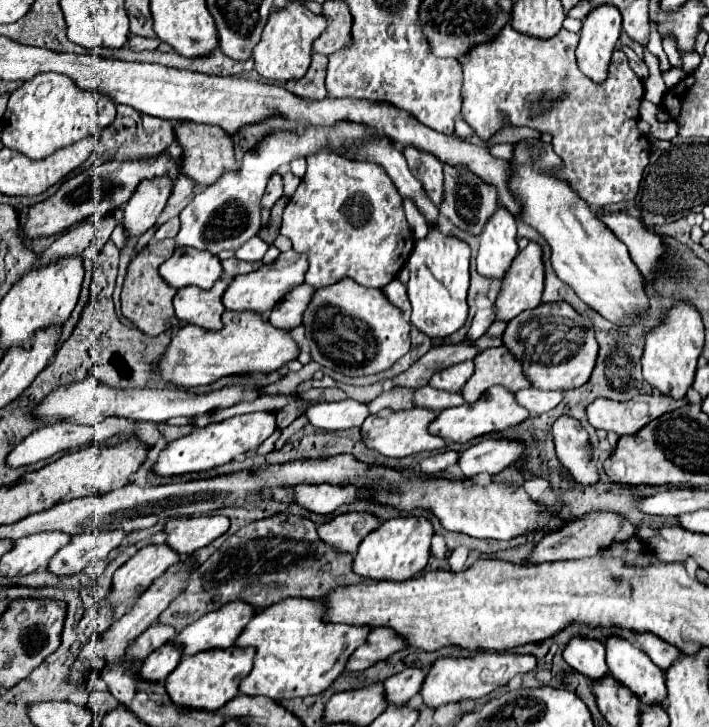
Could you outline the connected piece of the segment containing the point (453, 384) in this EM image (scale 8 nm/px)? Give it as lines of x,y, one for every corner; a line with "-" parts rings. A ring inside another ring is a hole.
463,362
463,364
455,364
455,366
449,366
449,368
443,368
443,370
433,374
429,386
439,388
439,390
457,392
473,376
473,370
475,370
473,362

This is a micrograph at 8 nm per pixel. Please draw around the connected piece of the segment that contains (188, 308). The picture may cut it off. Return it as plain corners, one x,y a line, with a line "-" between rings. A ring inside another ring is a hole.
217,280
211,290
201,290
197,286
185,286
177,290
177,296
173,300
175,316
187,324
203,326
207,330
221,330
221,314
225,312
221,296
225,290
225,280

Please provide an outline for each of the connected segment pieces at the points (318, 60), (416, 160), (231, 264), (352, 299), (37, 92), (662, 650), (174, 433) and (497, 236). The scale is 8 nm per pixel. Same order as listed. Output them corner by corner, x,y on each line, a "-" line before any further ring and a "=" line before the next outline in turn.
313,54
313,62
307,70
307,74
299,80
287,82
285,88
301,98
309,98
309,100
321,100
327,96
325,90
325,70
327,70
327,56
321,54
=
405,150
403,156
405,156
413,176
423,184
427,196
439,206
443,202
443,168
441,168
441,162
437,162
437,158
429,158
429,154
417,154
417,150
=
227,258
227,260
221,260
221,266
223,266
223,274
227,278
237,278
241,274
249,274
253,270
257,270
263,262
243,262
243,260
237,260
237,258
=
345,278
333,286
319,288
303,314
305,336
311,344
311,358
323,368
331,368
343,376
371,376
391,368
409,352
411,324
403,312
393,306
383,290
369,290
=
39,74
33,82
25,82
9,96
7,112
3,116
1,142
5,148
25,154
31,160
43,160
87,136
99,136
97,100
99,94
77,90
77,86
61,74
=
633,634
635,646
639,646
655,666
659,666
663,672
669,670
669,666
681,658
681,652
675,646
669,646
667,642
661,642
659,638
653,638
653,634
=
159,424
159,432
163,434
165,440
177,440
177,438
183,438
185,434
189,434
191,426
167,426
167,424
=
497,208
493,218
487,222
485,230
481,232
479,240
479,254
477,254
477,272
489,280
503,280
505,272
509,270
513,258
517,256
517,226
515,218
507,212

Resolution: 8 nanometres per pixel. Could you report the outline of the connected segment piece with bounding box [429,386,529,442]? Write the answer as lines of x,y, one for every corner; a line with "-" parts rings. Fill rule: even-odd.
493,386
487,390
487,396
479,398
473,404
465,404
459,408
449,408
439,412
439,416
431,422
429,430
435,436
441,436
451,442
469,442
477,436
493,434
493,432
503,432
505,428
517,426
529,418
529,412
515,400
515,394
503,386

